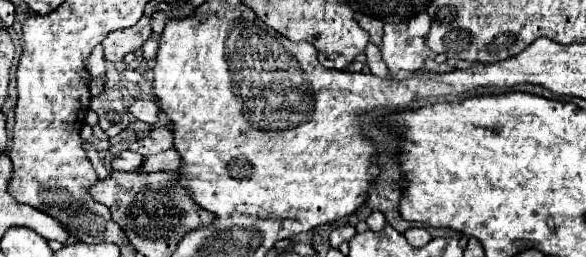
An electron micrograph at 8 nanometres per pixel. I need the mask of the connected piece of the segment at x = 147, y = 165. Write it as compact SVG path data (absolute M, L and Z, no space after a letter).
M168 149L168 151L162 151L158 155L146 157L142 171L146 171L146 173L150 173L150 171L178 171L180 167L182 167L180 153L174 149Z

